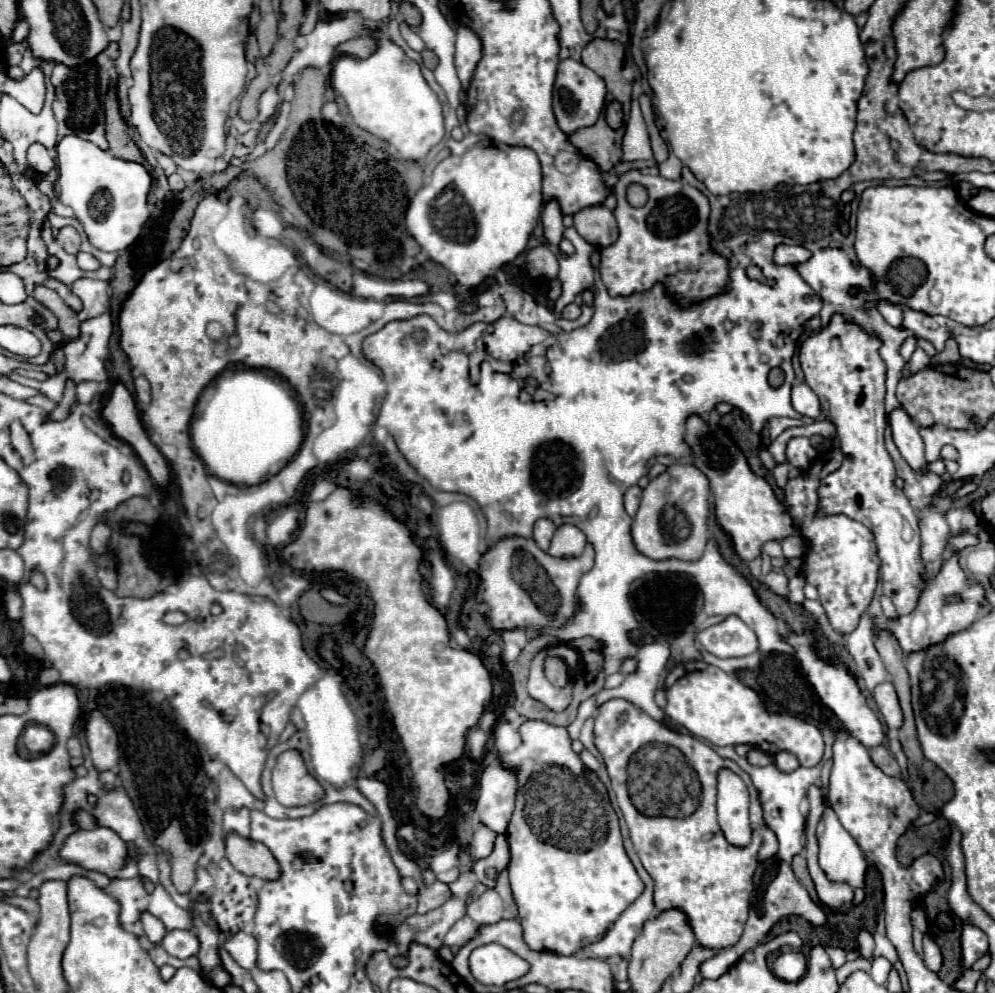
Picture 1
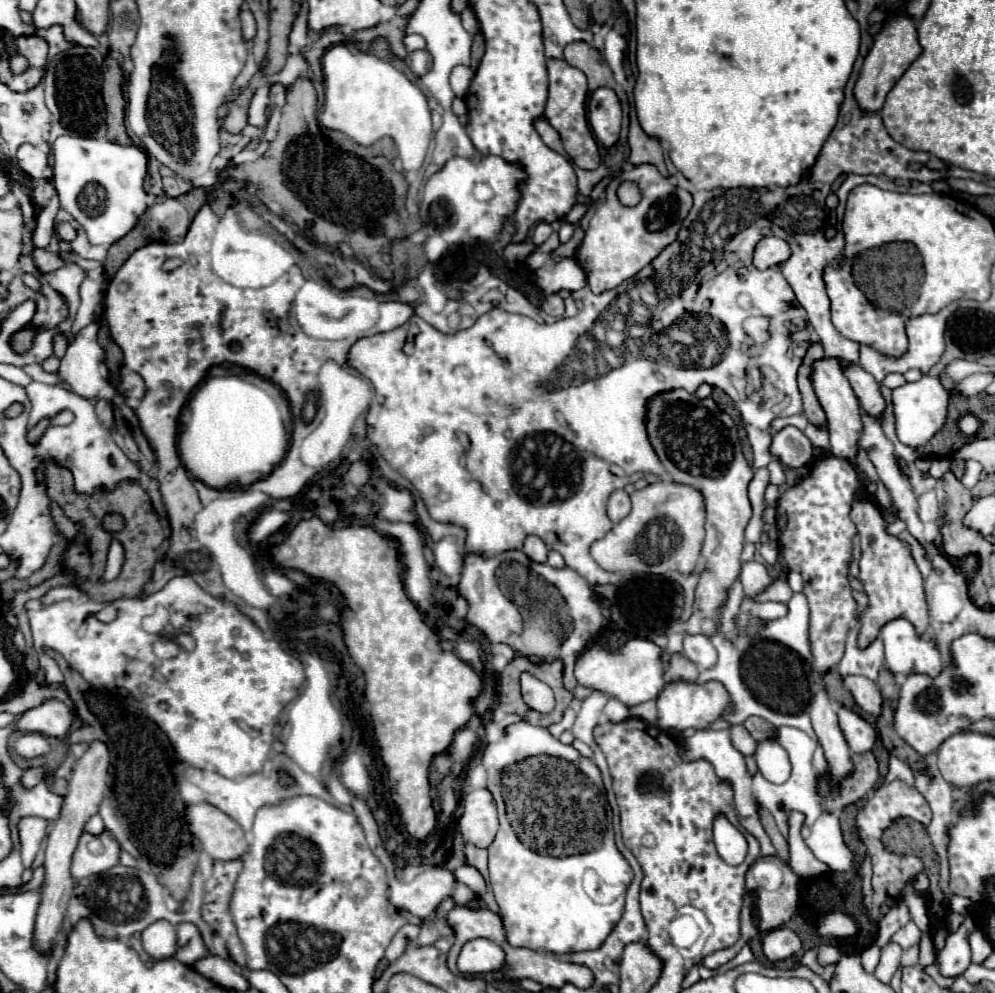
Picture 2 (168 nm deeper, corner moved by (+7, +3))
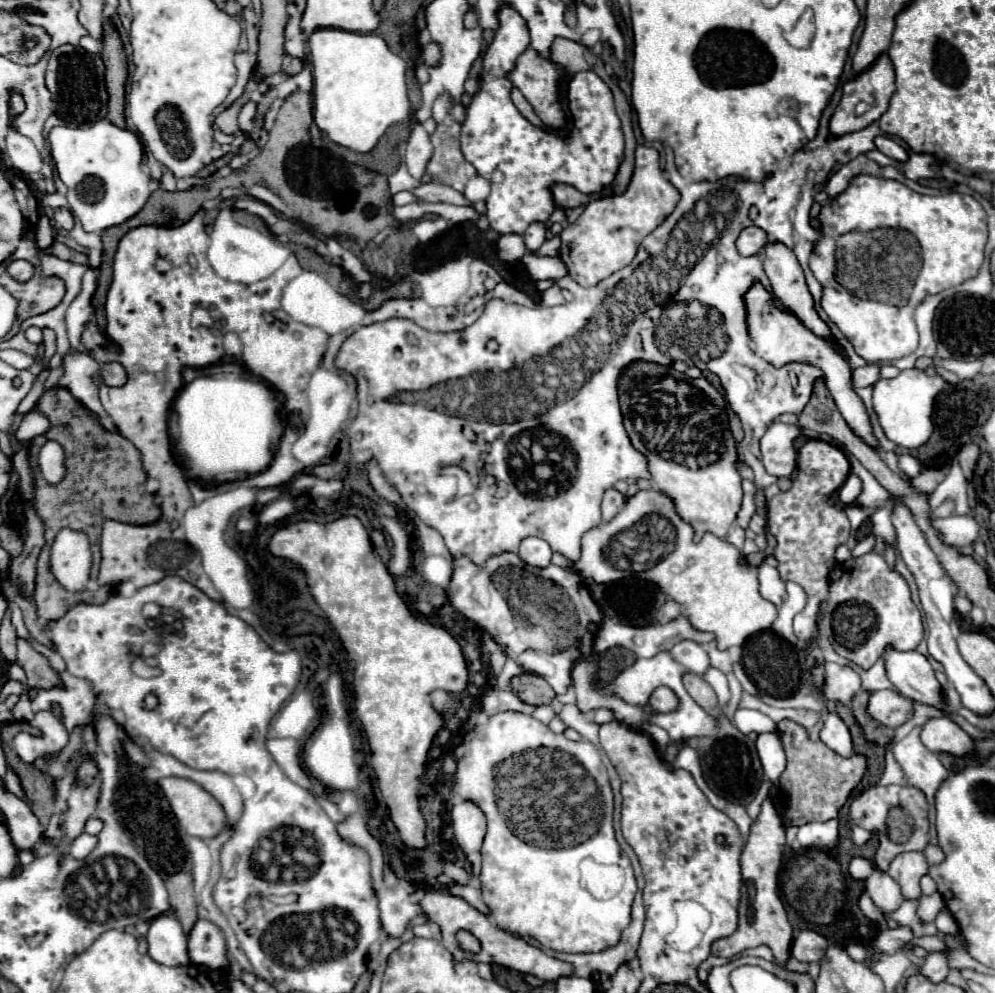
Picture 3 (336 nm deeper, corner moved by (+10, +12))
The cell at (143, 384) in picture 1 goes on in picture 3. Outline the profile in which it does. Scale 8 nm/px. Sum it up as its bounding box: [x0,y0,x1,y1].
[101,362,127,386]

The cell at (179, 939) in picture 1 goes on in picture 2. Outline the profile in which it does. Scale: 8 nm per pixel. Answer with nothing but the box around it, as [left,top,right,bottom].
[176,923,206,965]

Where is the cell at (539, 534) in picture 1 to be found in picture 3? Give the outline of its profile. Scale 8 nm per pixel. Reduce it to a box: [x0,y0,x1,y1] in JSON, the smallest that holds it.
[517,538,551,568]

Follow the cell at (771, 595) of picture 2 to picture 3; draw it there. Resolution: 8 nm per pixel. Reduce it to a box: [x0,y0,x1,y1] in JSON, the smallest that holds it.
[573,490,777,650]

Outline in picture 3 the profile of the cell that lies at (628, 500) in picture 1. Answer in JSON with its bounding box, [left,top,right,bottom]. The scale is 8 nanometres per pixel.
[601,488,623,522]

